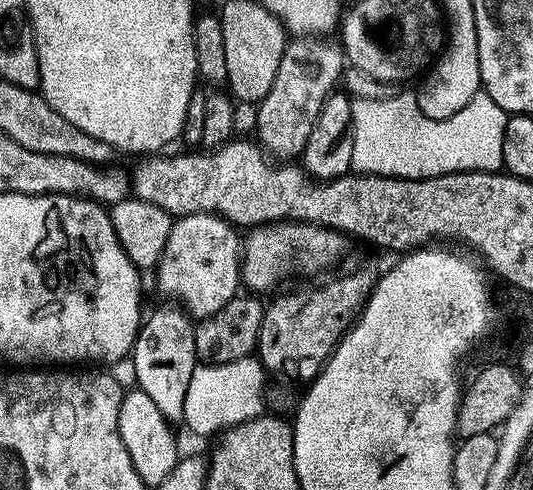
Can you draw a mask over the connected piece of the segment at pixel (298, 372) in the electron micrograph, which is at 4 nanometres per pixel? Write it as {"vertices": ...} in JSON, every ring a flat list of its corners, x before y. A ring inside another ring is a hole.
{"vertices":[[372,265,332,277,313,289,284,293,267,302,260,328,258,358,269,374,281,373,296,381,308,383,324,367,341,337,348,332,354,318,368,301,378,280]]}

